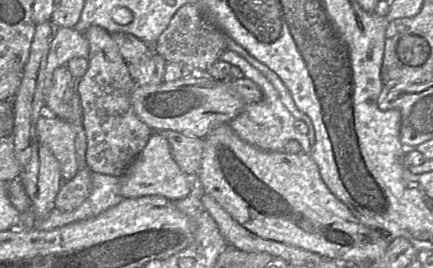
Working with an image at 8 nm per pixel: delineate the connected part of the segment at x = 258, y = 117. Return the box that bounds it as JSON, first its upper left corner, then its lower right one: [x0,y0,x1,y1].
[220,50,312,154]

